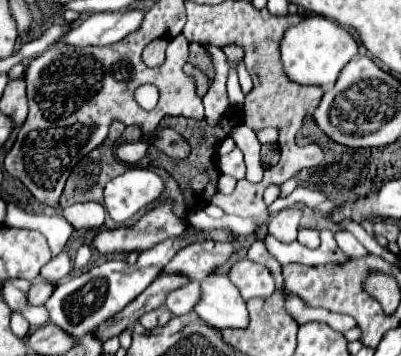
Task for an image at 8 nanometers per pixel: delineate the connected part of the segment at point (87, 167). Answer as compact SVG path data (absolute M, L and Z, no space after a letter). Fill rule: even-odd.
M113 124L107 140L87 154L73 170L65 184L61 206L71 206L77 202L99 202L103 204L105 184L127 170L127 164L113 156L113 142L125 130L123 124Z

